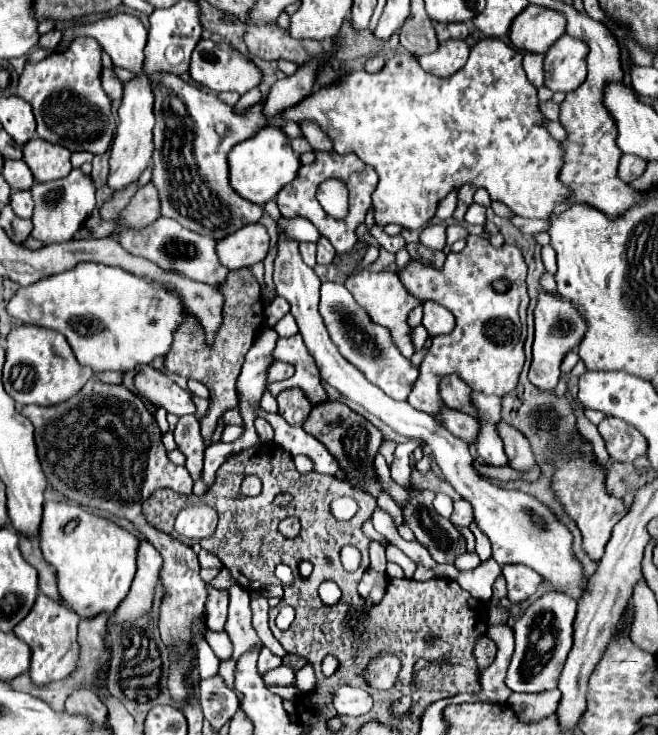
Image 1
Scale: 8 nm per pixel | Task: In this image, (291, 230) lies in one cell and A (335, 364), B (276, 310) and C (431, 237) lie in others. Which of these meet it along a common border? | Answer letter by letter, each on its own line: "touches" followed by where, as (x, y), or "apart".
A: touches (288, 237)
B: apart
C: apart

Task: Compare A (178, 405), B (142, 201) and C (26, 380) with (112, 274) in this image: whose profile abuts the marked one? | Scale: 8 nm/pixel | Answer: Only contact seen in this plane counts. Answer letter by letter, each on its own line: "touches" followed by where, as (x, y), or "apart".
A: touches (134, 366)
B: apart
C: touches (66, 341)

